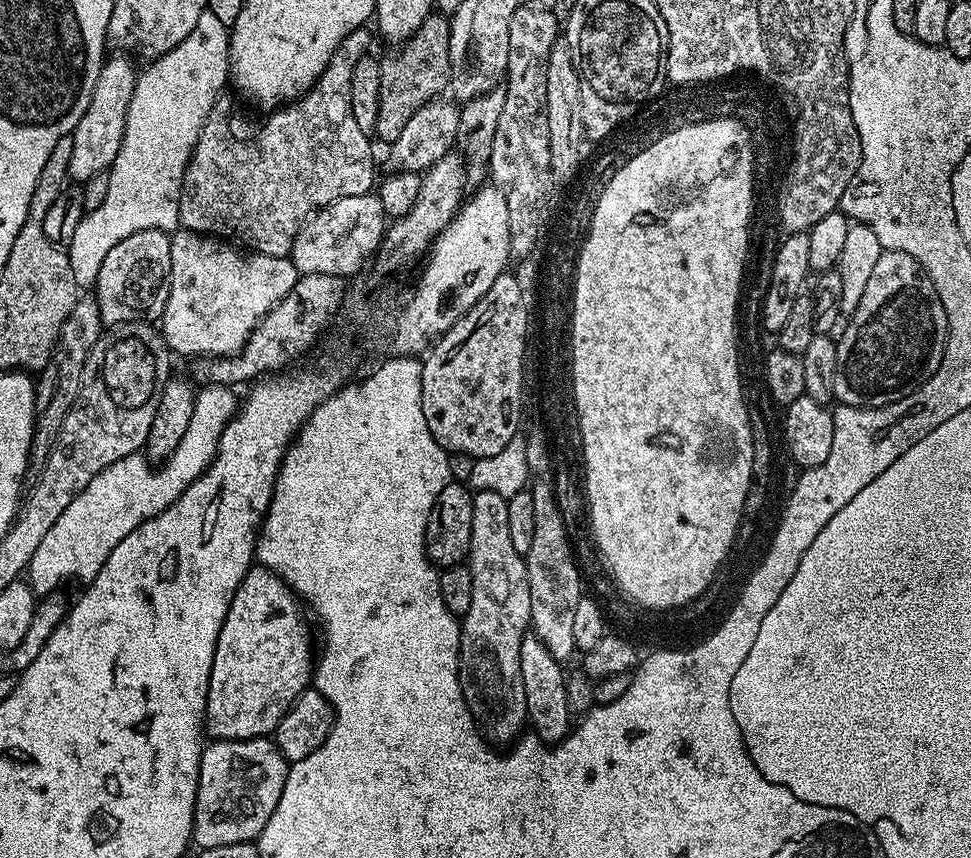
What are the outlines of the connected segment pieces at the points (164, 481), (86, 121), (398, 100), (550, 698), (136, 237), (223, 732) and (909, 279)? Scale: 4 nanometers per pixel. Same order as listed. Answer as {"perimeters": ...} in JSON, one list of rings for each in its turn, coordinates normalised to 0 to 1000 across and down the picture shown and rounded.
{"perimeters":[[[[216,448],[207,451],[201,458],[200,483],[197,484],[196,497],[193,498],[192,506],[187,507],[187,513],[182,522],[174,529],[173,534],[164,543],[159,544],[161,547],[156,545],[158,542],[147,530],[137,529],[106,545],[92,562],[89,571],[78,576],[76,585],[72,585],[72,590],[68,590],[68,594],[64,594],[60,608],[56,608],[56,613],[51,613],[51,619],[43,627],[39,641],[35,641],[35,650],[31,650],[29,656],[27,671],[32,679],[33,689],[37,691],[38,696],[47,695],[51,690],[59,689],[65,676],[98,677],[99,670],[107,664],[109,650],[115,648],[115,642],[120,639],[122,632],[126,632],[126,627],[130,627],[130,622],[136,621],[147,606],[159,604],[181,583],[186,582],[189,575],[195,572],[207,555],[211,554],[214,542],[221,535],[222,520],[231,495],[245,479],[244,458],[240,457],[238,462],[235,462],[235,458],[240,453],[237,452],[234,457],[231,457],[234,450],[234,448]]],[[[115,64],[108,69],[101,86],[101,96],[97,100],[97,110],[93,114],[93,124],[89,133],[84,133],[80,147],[73,157],[74,174],[70,190],[70,207],[74,212],[85,212],[101,199],[114,197],[117,184],[126,170],[130,133],[134,128],[134,114],[138,110],[142,84],[141,80],[136,80],[137,71],[131,64]]],[[[446,16],[435,26],[430,36],[422,43],[418,50],[411,52],[407,57],[405,65],[394,66],[391,70],[391,85],[393,86],[393,100],[389,110],[389,138],[387,139],[386,162],[392,163],[395,170],[402,170],[414,156],[418,142],[422,142],[422,136],[435,124],[439,124],[444,117],[450,115],[453,107],[462,101],[467,92],[468,64],[465,65],[465,33],[461,29],[462,20],[457,16]]],[[[542,739],[538,744],[536,775],[538,776],[538,800],[542,804],[542,823],[547,852],[559,866],[567,869],[585,857],[587,845],[591,839],[587,822],[583,819],[585,794],[582,775],[573,769],[571,762],[566,762],[566,758],[562,758],[562,753],[551,739]]],[[[146,268],[142,273],[134,273],[134,277],[126,277],[126,282],[109,296],[109,305],[105,305],[105,315],[101,315],[97,332],[101,361],[108,379],[133,378],[145,371],[161,375],[168,369],[173,351],[173,325],[177,323],[176,286],[174,272]]],[[[271,660],[256,661],[253,674],[247,676],[247,681],[239,691],[239,703],[234,705],[231,725],[222,740],[222,756],[220,758],[220,776],[216,781],[216,795],[214,796],[214,817],[210,837],[212,853],[215,859],[225,862],[267,862],[276,860],[284,852],[288,839],[299,828],[304,817],[311,810],[314,802],[318,801],[323,793],[323,760],[321,765],[321,741],[317,738],[317,727],[313,724],[314,710],[304,690],[298,685],[297,679],[289,676],[278,662]]],[[[907,293],[904,310],[892,331],[892,338],[884,357],[872,369],[869,388],[861,396],[863,422],[859,436],[859,463],[865,471],[881,476],[904,478],[913,471],[926,471],[964,435],[972,416],[976,397],[976,372],[974,361],[966,347],[960,325],[937,296],[932,294]]]]}

